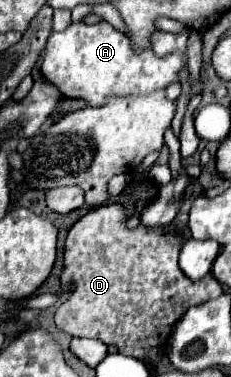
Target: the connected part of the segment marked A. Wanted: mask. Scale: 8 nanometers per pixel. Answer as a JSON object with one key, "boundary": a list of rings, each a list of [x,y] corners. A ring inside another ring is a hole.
{"boundary":[[[79,22],[49,36],[41,72],[65,98],[85,100],[87,106],[103,106],[113,96],[145,96],[153,90],[167,88],[169,84],[179,82],[183,66],[185,58],[181,54],[159,58],[153,50],[133,52],[131,40],[123,32],[117,32],[109,22],[93,26]]]}

